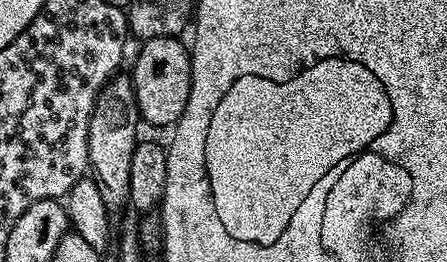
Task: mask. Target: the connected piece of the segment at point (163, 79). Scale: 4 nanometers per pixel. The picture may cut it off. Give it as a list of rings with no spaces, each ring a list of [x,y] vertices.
[[[155,36],[139,45],[140,53],[132,64],[130,75],[140,119],[156,128],[174,126],[186,110],[192,85],[192,54],[187,43],[174,36]]]

